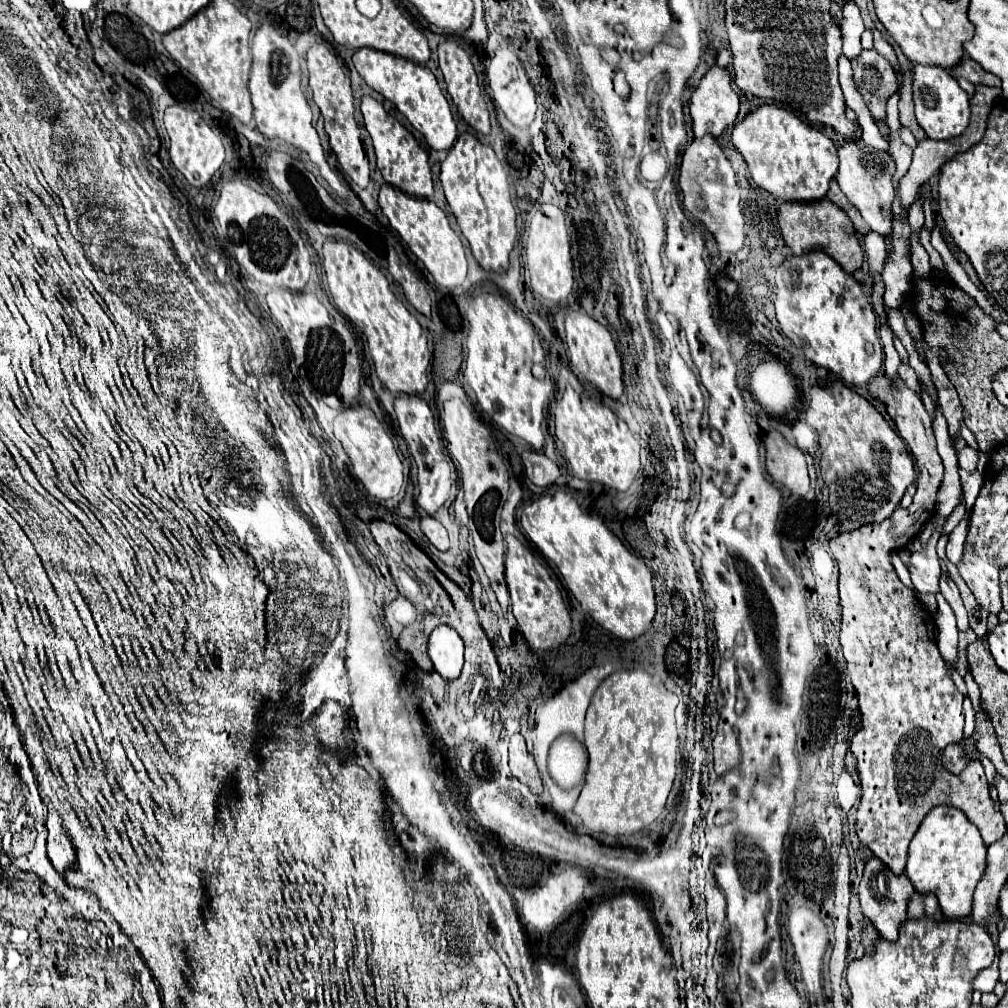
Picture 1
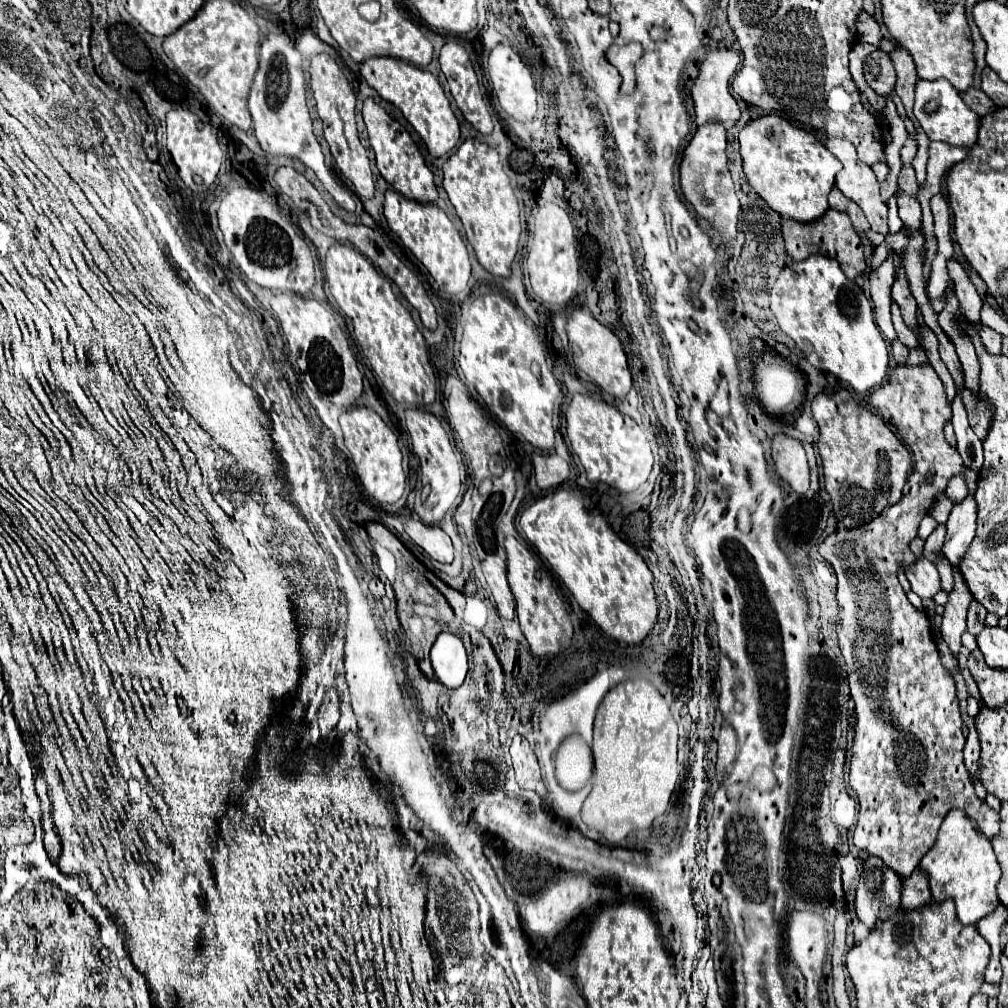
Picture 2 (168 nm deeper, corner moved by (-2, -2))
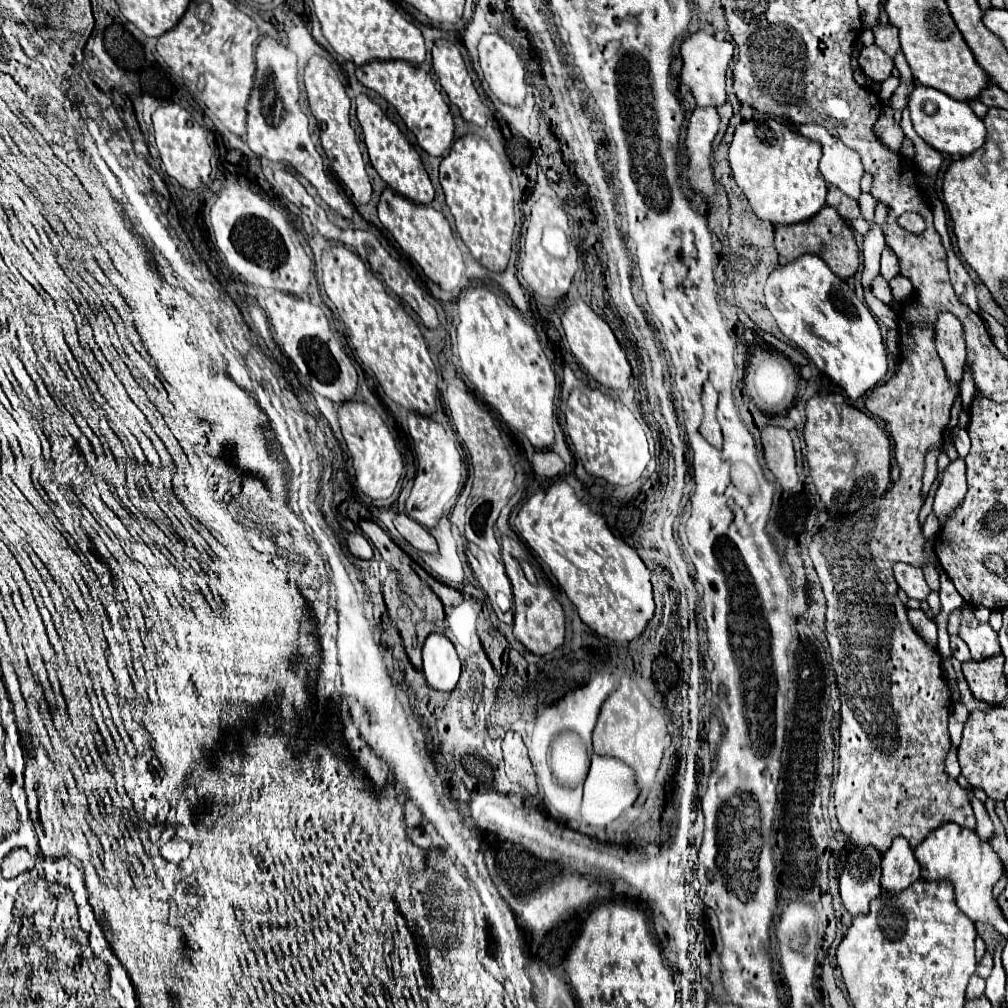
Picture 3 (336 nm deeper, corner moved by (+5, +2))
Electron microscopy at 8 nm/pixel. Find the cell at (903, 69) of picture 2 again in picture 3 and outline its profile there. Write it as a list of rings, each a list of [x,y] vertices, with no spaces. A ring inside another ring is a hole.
[[[876,25],[874,29],[874,37],[876,37],[876,45],[880,49],[884,49],[884,53],[888,53],[890,57],[894,57],[900,51],[900,41],[898,41],[898,29],[894,25]]]

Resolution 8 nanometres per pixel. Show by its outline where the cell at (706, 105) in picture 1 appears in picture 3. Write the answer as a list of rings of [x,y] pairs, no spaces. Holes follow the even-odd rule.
[[[700,29],[682,41],[680,53],[682,53],[682,63],[684,63],[680,79],[692,89],[698,107],[704,107],[704,105],[720,107],[726,101],[726,71],[734,53],[732,43],[718,41],[714,35]]]

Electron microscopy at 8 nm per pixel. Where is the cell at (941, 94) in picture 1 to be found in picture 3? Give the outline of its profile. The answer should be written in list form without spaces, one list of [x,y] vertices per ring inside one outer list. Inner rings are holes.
[[[918,85],[910,97],[910,113],[912,113],[912,123],[916,133],[936,151],[940,153],[950,153],[950,155],[970,155],[986,139],[986,127],[984,123],[974,115],[968,103],[956,101],[948,97],[942,91],[936,91],[932,87]]]

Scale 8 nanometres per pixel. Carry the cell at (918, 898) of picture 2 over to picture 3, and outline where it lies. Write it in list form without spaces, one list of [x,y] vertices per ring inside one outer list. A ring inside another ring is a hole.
[[[896,837],[882,855],[882,887],[886,891],[904,891],[920,879],[920,865],[904,837]]]

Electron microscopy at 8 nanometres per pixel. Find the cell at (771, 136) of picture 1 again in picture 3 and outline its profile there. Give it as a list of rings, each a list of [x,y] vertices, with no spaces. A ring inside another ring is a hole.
[[[750,119],[736,127],[728,149],[728,161],[736,185],[752,205],[760,221],[800,223],[814,217],[826,205],[826,181],[818,171],[822,147],[818,141],[804,139],[776,119]]]

